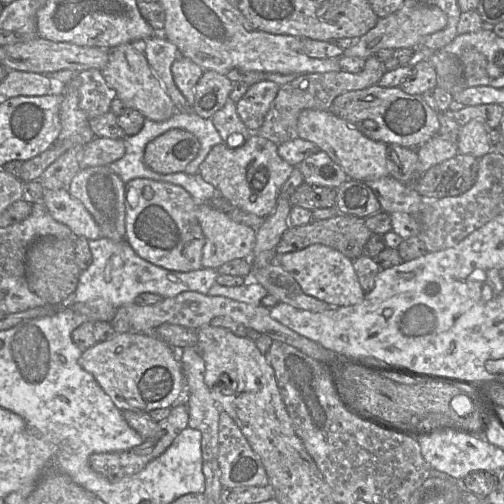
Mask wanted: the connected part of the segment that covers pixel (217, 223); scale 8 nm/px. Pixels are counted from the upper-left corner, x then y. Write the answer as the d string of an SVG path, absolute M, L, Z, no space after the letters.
M197 203L196 216L205 238L202 268L218 269L228 261L250 258L256 229L233 221L206 203Z

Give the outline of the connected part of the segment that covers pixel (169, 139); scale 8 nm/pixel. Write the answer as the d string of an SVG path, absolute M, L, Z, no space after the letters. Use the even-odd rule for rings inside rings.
M170 129L147 143L143 161L159 174L184 172L199 149L200 143L195 135L182 129Z

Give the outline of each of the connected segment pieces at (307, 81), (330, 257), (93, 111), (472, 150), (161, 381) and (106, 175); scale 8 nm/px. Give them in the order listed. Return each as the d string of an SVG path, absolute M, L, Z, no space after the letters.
M375 56L366 59L363 70L359 73L346 71L303 74L293 81L280 86L278 94L271 103L262 126L254 133L280 145L298 138L297 123L300 113L306 109L329 111L333 100L345 92L361 90L377 84L386 72L384 63Z
M313 244L296 252L276 254L272 263L278 263L289 272L305 294L324 301L331 307L353 306L365 297L353 260L329 246Z
M98 69L78 73L79 106L88 119L110 111L116 91L108 86Z
M473 119L465 124L458 136L459 154L469 154L478 159L492 151L489 143L490 129L481 121Z
M134 332L116 333L109 340L97 342L83 351L78 359L78 365L94 377L103 392L120 411L148 414L155 409L171 409L177 402L182 401L186 395L186 381L178 350L174 350L155 335Z
M108 166L80 169L72 179L68 192L85 206L104 238L113 241L125 239L125 183Z

